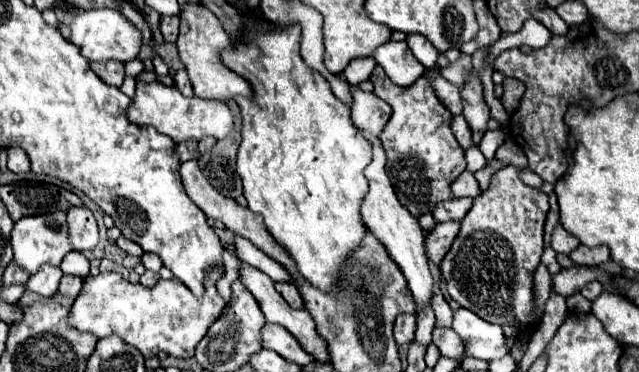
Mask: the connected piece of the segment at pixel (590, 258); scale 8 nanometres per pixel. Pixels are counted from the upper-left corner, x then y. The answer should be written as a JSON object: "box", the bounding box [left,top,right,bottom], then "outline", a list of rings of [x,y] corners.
{"box":[570,245,610,265],"outline":[[[580,245],[578,249],[574,249],[570,253],[570,259],[578,265],[602,265],[610,259],[610,251],[608,247],[600,245],[600,247],[586,247],[586,245]]]}

